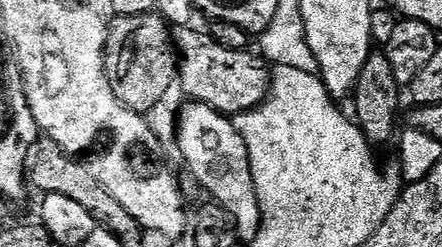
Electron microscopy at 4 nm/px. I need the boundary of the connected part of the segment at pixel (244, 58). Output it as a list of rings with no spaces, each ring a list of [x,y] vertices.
[[[181,27],[176,30],[175,44],[180,57],[179,61],[179,85],[190,93],[193,101],[204,101],[206,105],[212,105],[226,115],[246,113],[248,109],[255,109],[265,102],[271,88],[271,69],[268,64],[256,52],[249,49],[232,49],[219,43],[212,32],[200,33],[194,27]]]

